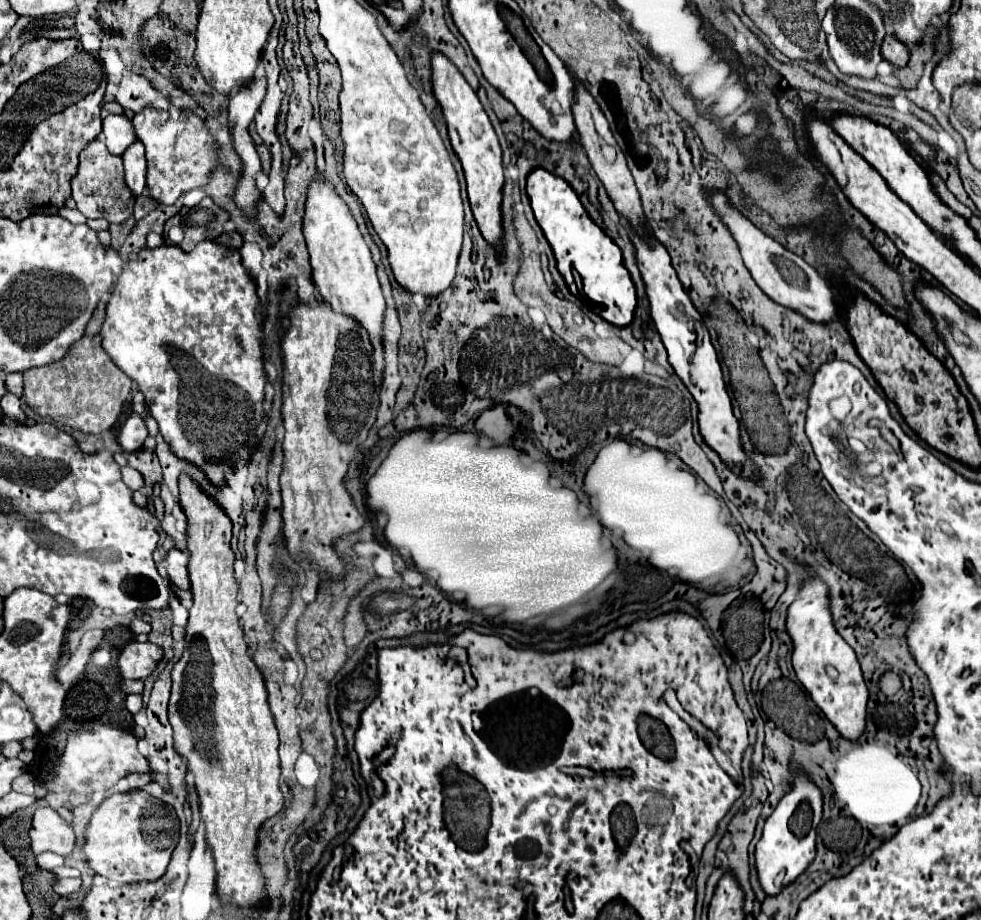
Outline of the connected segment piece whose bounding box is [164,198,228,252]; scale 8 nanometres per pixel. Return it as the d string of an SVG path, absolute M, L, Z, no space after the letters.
M204 198L194 208L184 206L178 214L174 214L164 224L164 242L172 244L168 238L168 230L172 226L180 226L184 230L184 240L178 246L184 252L190 252L190 250L194 250L194 246L198 242L218 238L222 234L222 228L226 222L228 222L228 214L220 206L216 206L210 198Z

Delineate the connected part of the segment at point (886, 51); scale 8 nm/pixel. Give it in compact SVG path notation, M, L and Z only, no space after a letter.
M886 34L882 42L882 58L892 62L894 66L904 66L910 60L910 52L904 46L904 42L900 42L894 34Z

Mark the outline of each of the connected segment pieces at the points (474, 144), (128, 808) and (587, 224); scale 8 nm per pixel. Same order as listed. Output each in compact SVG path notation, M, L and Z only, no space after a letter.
M440 52L430 54L430 66L432 66L432 90L434 98L442 106L442 114L448 126L450 144L460 158L460 164L464 168L466 184L468 184L468 198L474 212L474 218L478 222L478 228L482 236L492 244L498 246L502 238L502 214L500 214L500 202L502 202L502 150L498 144L498 136L490 124L488 114L484 112L476 92L470 88L470 84L464 80L462 72Z
M144 790L114 792L92 814L82 852L94 874L116 884L142 886L158 880L166 872L178 838L180 820L170 804L150 796Z
M534 170L534 174L528 176L526 192L534 216L554 250L558 272L564 276L572 294L586 302L586 306L606 322L614 326L628 326L636 308L636 290L622 264L620 248L592 222L568 182L556 174L550 174L548 170Z

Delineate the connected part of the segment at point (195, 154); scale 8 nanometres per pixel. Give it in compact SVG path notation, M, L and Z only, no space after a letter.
M154 108L142 110L132 118L140 142L146 146L148 174L146 184L150 186L150 196L160 204L174 204L182 192L200 188L208 182L212 168L218 164L216 142L208 138L204 122L190 114L182 112L178 120L172 120L168 112L158 112Z

